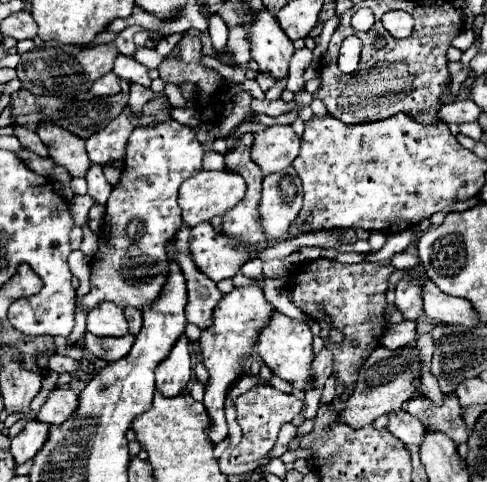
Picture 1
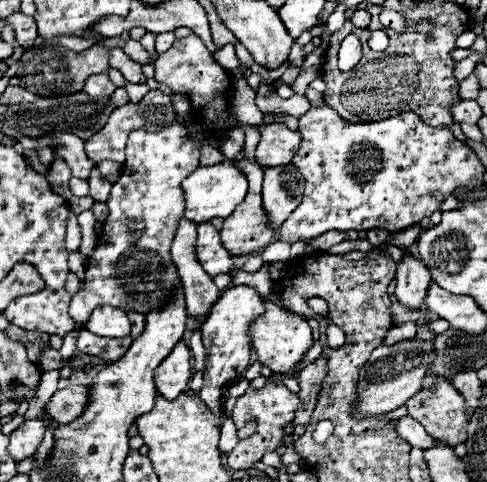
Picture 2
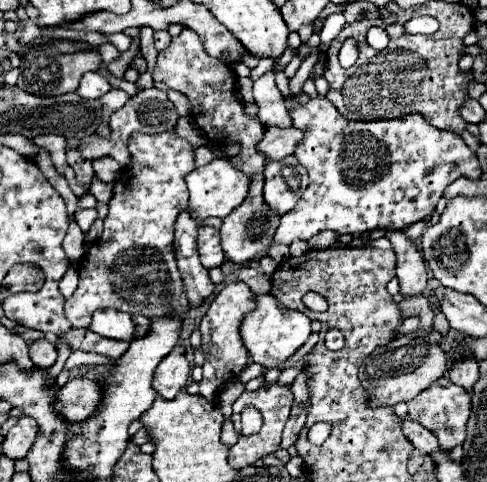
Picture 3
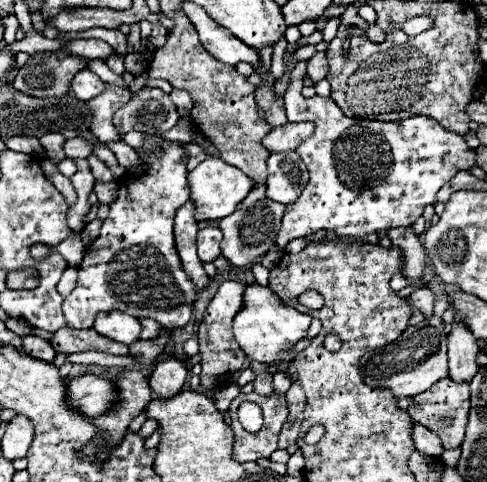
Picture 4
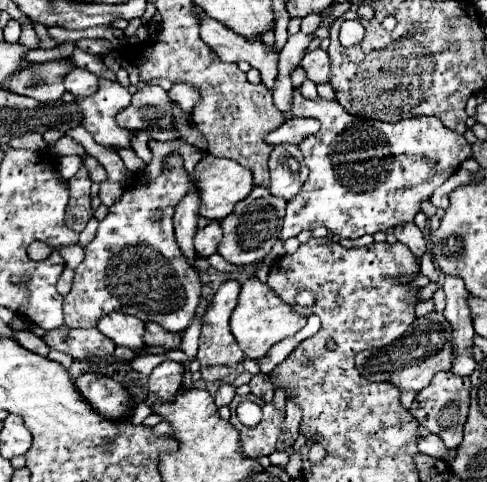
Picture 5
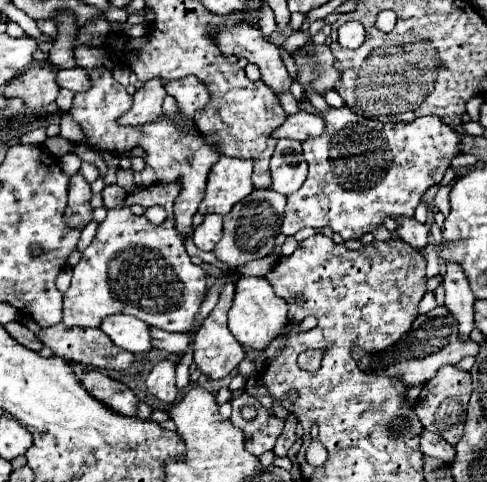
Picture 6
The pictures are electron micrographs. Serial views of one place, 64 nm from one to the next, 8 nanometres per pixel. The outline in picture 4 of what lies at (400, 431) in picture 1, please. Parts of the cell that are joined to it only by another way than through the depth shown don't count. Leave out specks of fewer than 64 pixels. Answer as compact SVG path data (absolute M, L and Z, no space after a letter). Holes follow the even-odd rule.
M416 424L414 426L414 432L412 432L412 438L414 438L414 444L416 444L416 450L426 454L426 456L434 456L434 458L440 458L442 452L444 452L444 446L440 444L440 438L430 432L428 428L424 428L422 424Z

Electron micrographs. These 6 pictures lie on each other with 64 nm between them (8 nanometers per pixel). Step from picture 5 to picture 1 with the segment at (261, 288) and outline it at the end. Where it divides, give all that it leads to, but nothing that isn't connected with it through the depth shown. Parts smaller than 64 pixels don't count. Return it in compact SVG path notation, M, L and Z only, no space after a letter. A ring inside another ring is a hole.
M272 310L268 324L258 332L256 350L264 364L286 382L292 382L296 388L306 390L310 386L310 362L314 360L312 354L312 332L306 322L292 320L278 310Z

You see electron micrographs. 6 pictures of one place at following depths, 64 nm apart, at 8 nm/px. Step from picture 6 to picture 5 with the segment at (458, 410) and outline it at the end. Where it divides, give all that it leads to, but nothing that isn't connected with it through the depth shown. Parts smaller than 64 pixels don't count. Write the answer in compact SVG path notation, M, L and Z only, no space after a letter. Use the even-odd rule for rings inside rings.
M448 370L448 372L438 372L428 384L428 388L418 392L416 400L410 406L410 412L420 422L420 426L440 436L446 448L456 448L462 442L462 426L468 416L468 404L470 404L470 378L456 376L452 370Z

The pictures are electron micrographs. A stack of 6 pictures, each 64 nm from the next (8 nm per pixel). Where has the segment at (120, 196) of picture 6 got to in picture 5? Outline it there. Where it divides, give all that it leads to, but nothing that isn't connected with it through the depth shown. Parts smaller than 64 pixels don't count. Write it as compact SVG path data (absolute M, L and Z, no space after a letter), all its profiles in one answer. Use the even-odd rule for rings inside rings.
M102 182L100 184L100 200L104 206L112 206L116 200L120 200L120 194L124 194L122 186L118 182Z

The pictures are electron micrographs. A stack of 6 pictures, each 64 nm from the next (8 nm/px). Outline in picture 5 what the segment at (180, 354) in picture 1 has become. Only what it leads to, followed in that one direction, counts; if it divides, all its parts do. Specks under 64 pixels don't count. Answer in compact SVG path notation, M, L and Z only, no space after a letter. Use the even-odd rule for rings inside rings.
M166 360L158 364L148 378L148 390L156 394L162 402L172 402L182 384L182 372L184 368L180 362Z

